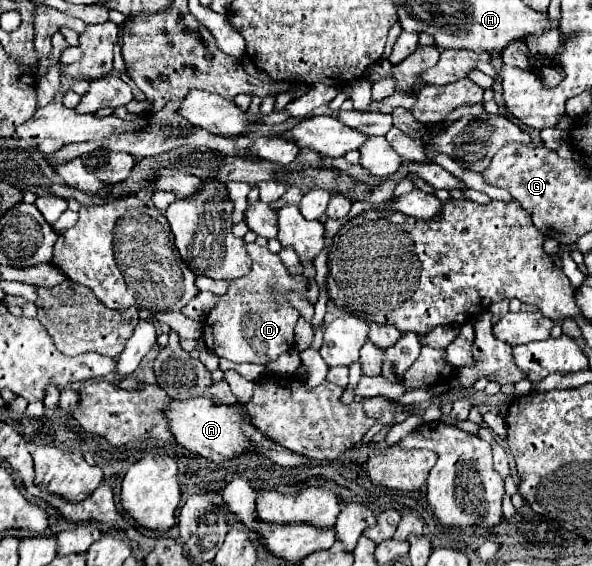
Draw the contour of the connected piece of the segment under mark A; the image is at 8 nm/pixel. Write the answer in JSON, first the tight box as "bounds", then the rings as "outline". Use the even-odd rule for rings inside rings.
{"bounds":[165,398,251,464],"outline":[[[193,398],[193,400],[169,400],[165,406],[165,418],[169,430],[173,432],[177,444],[187,448],[189,452],[211,460],[213,464],[223,464],[225,458],[233,458],[243,452],[251,452],[249,436],[243,434],[241,424],[249,422],[241,410],[233,410],[233,406],[213,404],[211,398]]]}

